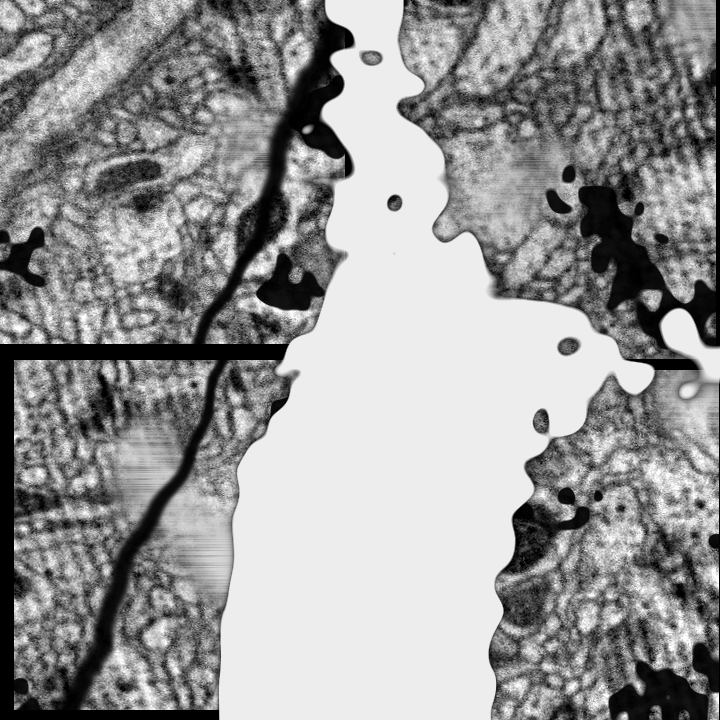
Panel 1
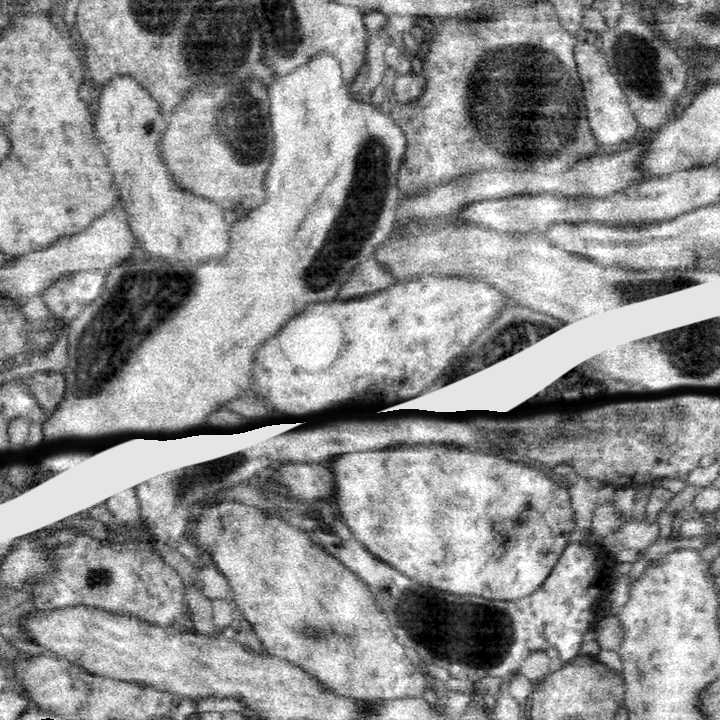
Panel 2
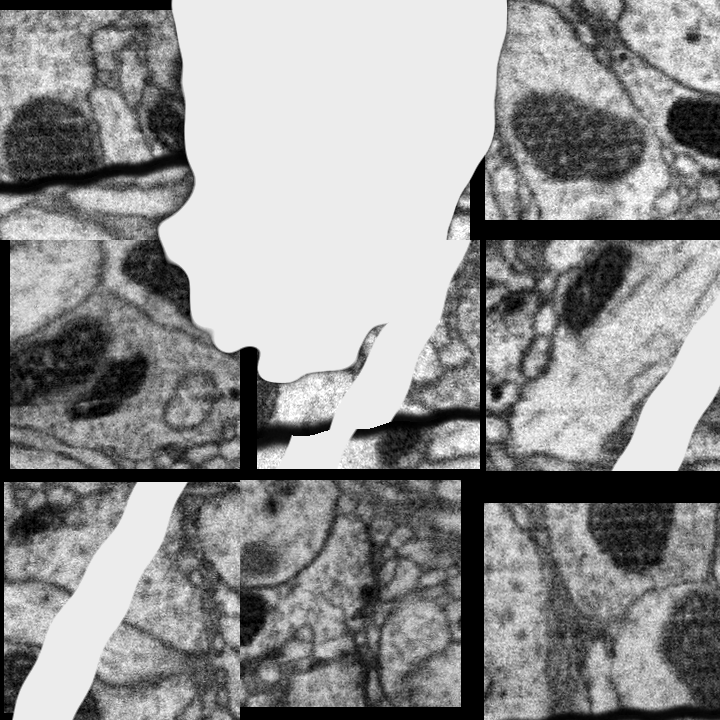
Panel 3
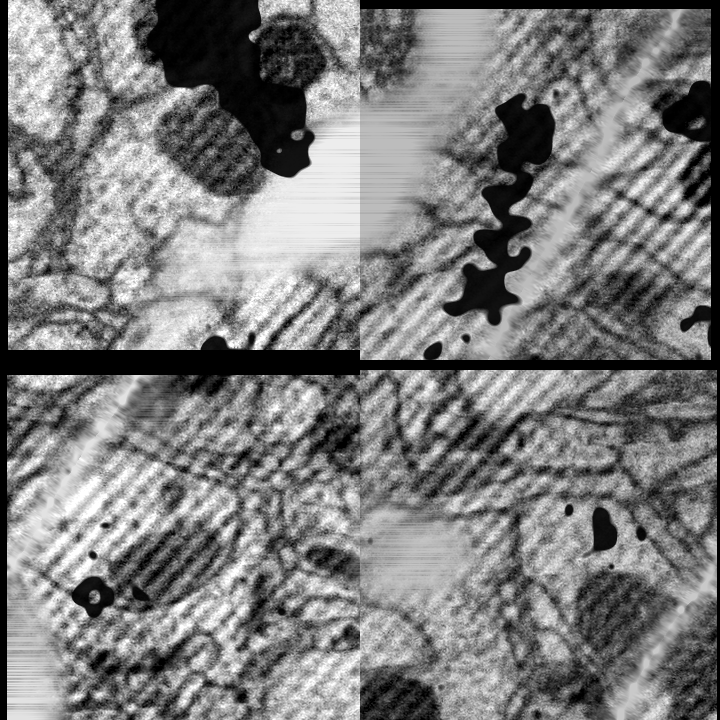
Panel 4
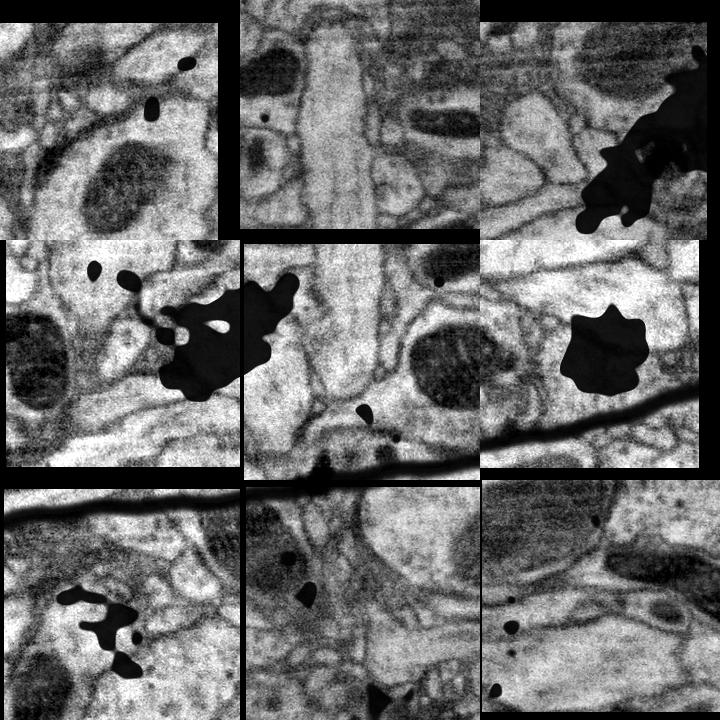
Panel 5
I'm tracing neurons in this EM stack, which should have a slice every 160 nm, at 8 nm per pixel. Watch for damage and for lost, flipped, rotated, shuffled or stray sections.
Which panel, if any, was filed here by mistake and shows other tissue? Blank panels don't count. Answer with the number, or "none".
1

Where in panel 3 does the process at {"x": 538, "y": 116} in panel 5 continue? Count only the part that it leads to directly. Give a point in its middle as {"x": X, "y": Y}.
{"x": 125, "y": 155}

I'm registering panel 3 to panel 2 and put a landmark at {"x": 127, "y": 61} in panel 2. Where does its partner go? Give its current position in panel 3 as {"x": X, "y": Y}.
{"x": 598, "y": 580}

